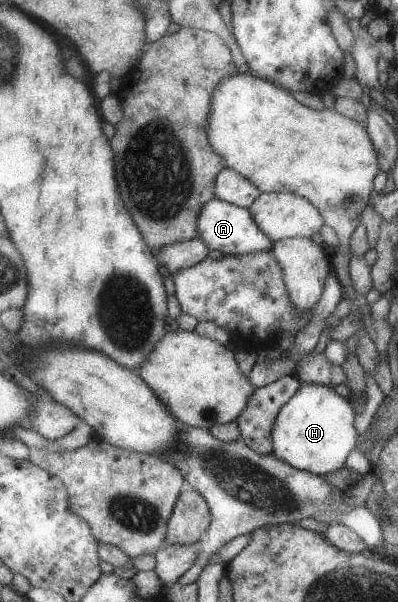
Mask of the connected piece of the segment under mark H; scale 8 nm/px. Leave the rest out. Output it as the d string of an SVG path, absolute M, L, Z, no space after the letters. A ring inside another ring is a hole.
M301 383L297 392L281 407L276 416L272 430L272 453L299 470L309 471L319 476L344 468L345 460L351 451L357 448L358 434L353 423L355 415L350 398L339 395L335 387Z

